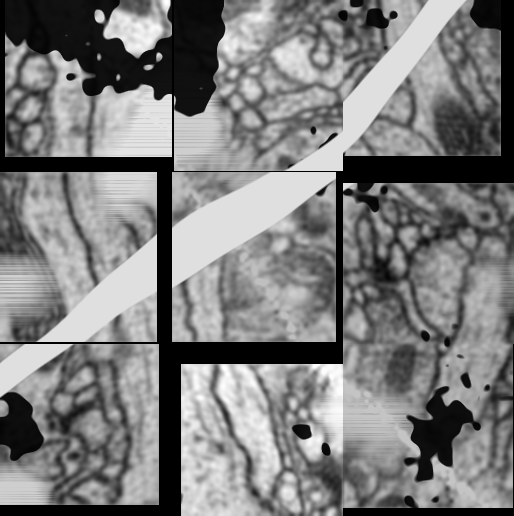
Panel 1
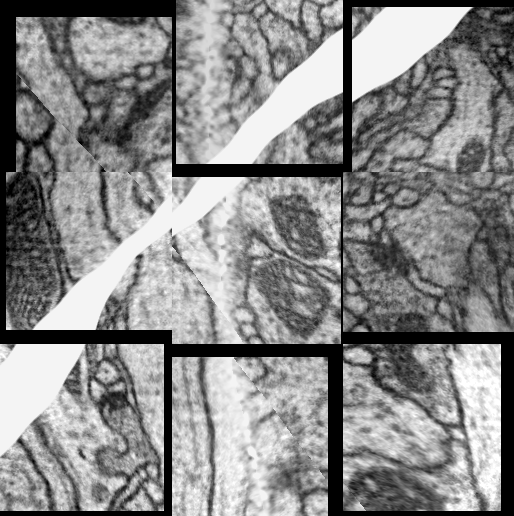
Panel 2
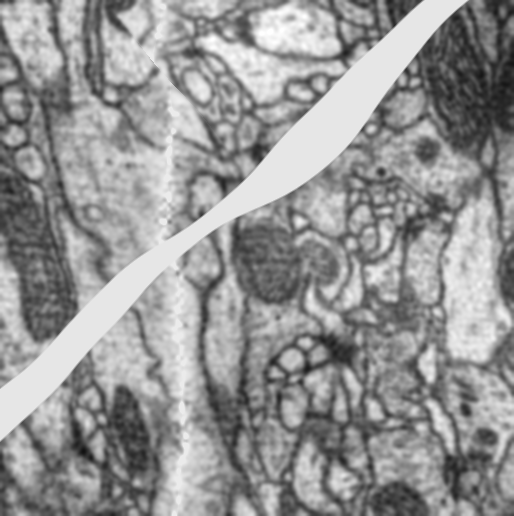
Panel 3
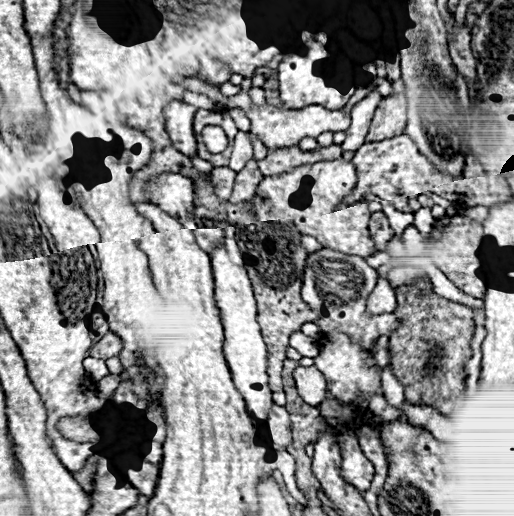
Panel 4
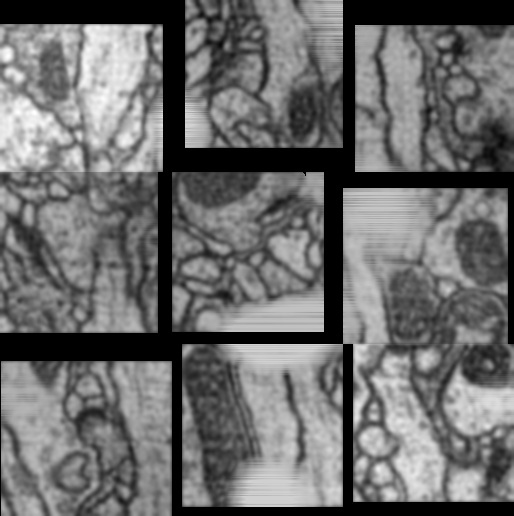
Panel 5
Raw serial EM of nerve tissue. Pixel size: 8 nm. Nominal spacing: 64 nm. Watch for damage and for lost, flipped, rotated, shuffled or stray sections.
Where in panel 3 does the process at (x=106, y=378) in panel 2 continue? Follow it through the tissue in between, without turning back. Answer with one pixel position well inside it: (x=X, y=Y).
(x=92, y=399)

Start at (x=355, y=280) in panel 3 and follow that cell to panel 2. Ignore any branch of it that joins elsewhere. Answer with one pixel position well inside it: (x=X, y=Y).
(x=358, y=305)

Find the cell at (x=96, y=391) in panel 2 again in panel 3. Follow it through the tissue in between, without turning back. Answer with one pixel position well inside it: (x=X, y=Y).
(x=86, y=424)

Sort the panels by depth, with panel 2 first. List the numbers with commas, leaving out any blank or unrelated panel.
2, 5, 1, 4, 3

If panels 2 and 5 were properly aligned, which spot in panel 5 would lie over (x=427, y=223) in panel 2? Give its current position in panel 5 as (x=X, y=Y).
(x=77, y=225)

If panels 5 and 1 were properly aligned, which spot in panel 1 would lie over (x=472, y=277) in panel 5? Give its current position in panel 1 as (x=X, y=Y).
(x=301, y=234)

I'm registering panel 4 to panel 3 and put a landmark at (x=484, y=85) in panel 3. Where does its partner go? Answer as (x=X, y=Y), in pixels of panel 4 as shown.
(x=460, y=92)

